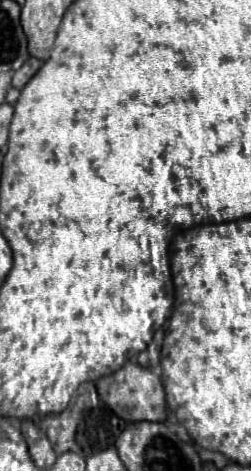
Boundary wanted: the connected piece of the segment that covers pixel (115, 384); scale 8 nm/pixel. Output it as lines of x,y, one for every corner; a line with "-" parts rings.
127,362
121,370
117,370
115,374
103,376
97,382
97,392
99,398
123,420
123,422
141,422
141,420
149,420
149,422
161,422
167,420
167,404
165,404
165,390
163,390
163,382
157,374
153,374
147,368
141,368
135,362

